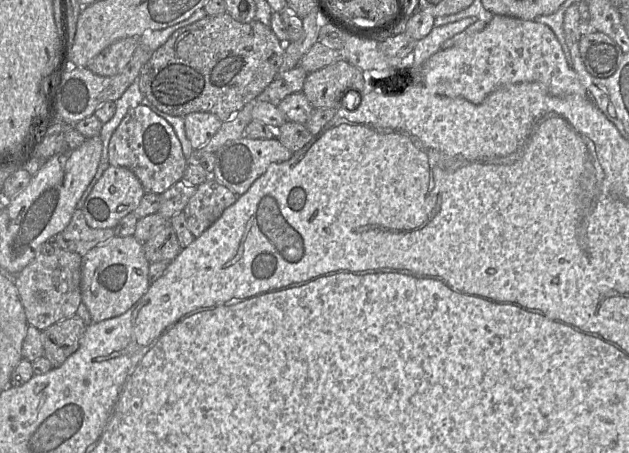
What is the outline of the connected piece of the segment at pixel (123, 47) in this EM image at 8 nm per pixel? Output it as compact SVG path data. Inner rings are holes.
M129 37L114 42L89 61L87 68L93 73L109 77L119 74L129 63L139 46L140 37Z

